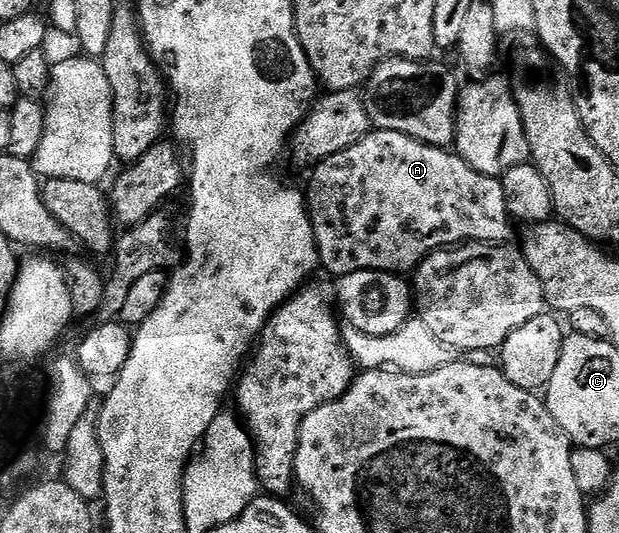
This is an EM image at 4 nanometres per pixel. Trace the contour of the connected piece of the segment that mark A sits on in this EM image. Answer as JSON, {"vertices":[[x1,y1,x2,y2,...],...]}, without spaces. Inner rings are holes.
{"vertices":[[373,129,358,144,330,156,324,162,315,163,312,174,312,183,306,186,306,201,308,203,308,215,312,217,312,231,316,237,316,247,320,253,320,266,328,269,333,276,341,276,348,273,362,272,363,270,376,270,378,273,397,274,408,276,420,265,422,259,435,250,451,248,465,242,487,242,489,244,504,244,509,241,512,234,513,219,506,208,506,192,504,183,500,178,491,178,489,174,479,174,466,160,451,149,443,146,427,146,425,142,414,140,402,132,393,130]]}

